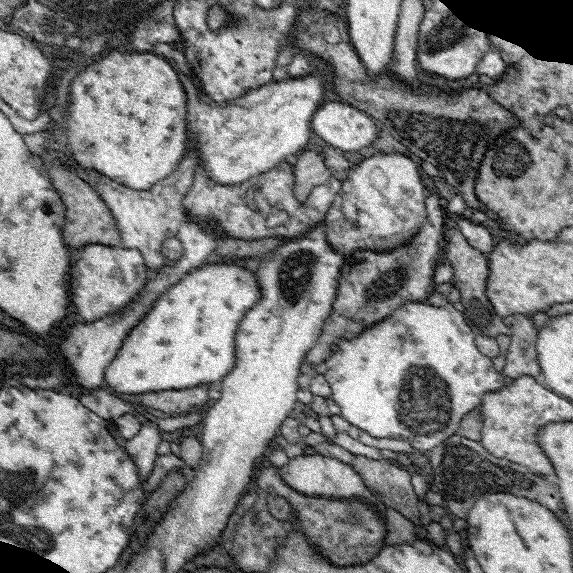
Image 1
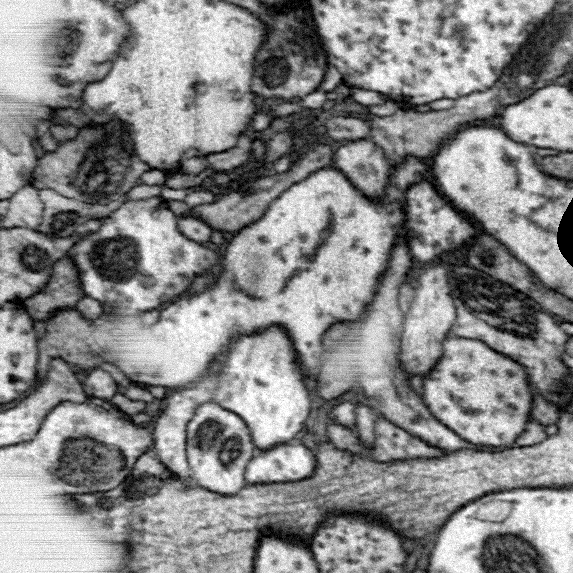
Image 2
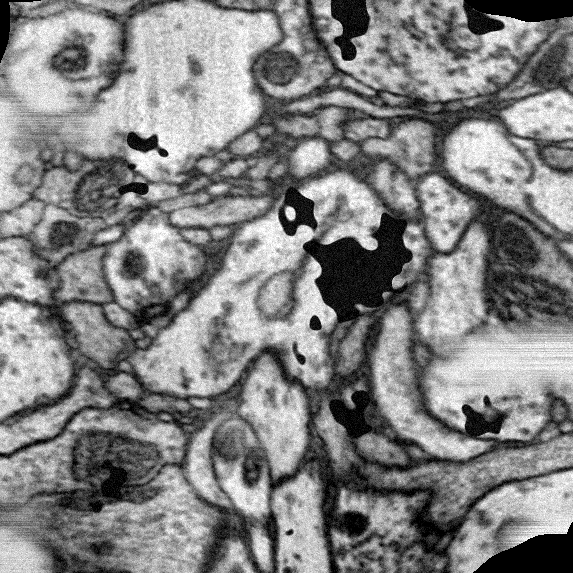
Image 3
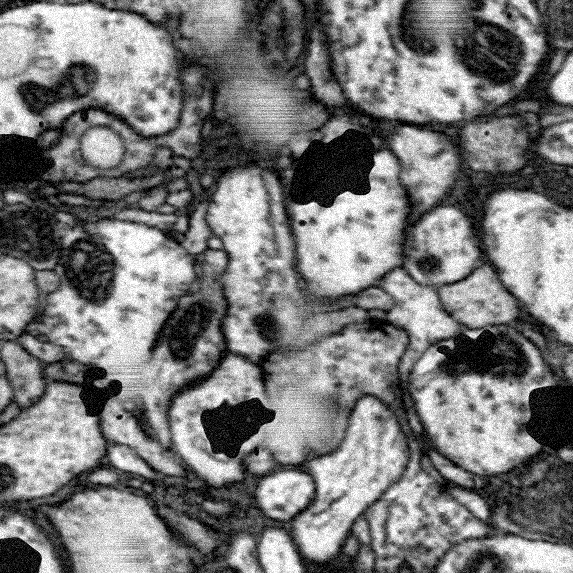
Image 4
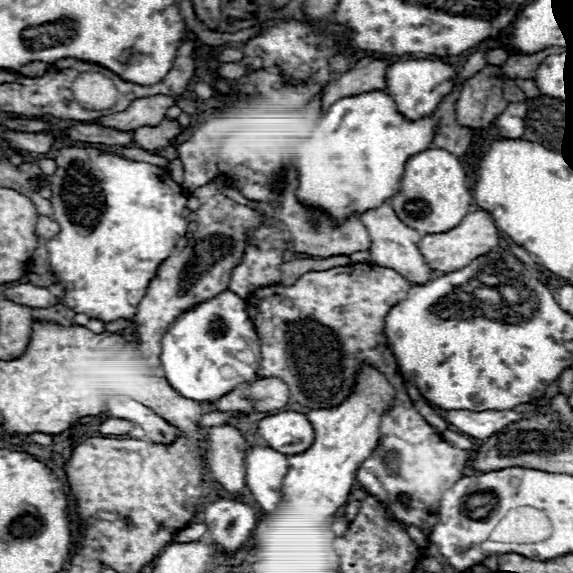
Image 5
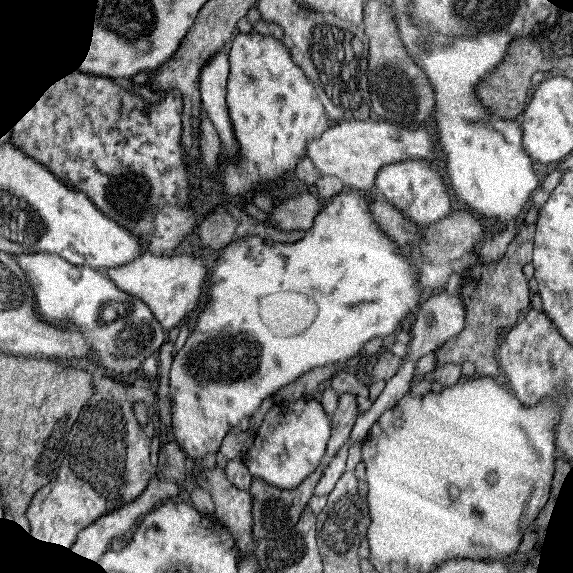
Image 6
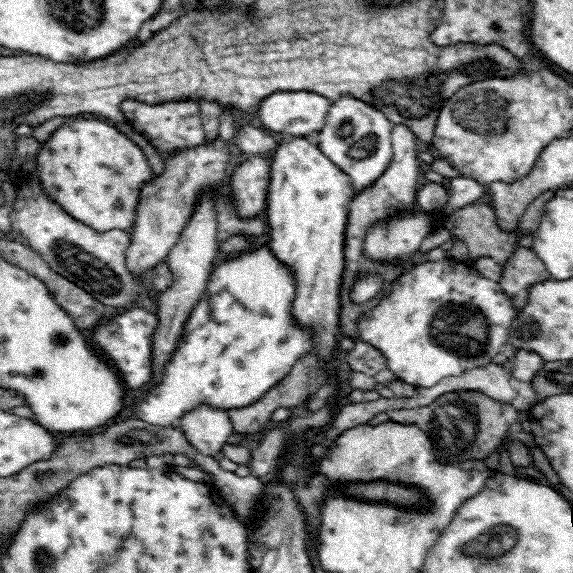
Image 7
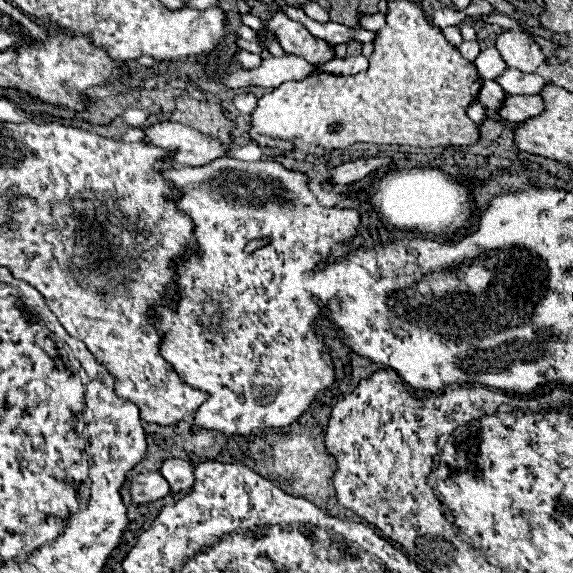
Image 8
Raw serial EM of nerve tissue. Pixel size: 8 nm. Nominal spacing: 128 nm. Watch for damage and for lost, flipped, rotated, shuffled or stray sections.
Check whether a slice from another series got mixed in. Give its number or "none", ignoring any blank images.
8

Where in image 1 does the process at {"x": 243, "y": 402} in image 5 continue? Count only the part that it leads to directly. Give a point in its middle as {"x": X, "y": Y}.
{"x": 334, "y": 159}

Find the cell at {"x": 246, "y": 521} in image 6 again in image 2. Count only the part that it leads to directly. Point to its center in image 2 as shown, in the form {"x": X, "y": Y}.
{"x": 70, "y": 337}

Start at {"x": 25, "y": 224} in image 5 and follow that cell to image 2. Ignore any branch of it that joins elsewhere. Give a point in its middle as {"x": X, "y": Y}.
{"x": 5, "y": 265}

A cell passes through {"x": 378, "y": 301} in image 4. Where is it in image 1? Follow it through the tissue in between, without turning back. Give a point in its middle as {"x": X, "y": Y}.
{"x": 172, "y": 248}

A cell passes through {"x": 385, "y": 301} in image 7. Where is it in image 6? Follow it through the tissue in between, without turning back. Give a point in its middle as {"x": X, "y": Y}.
{"x": 290, "y": 445}

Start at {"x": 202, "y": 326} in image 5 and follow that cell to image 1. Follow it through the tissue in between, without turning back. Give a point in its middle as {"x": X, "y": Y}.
{"x": 378, "y": 206}

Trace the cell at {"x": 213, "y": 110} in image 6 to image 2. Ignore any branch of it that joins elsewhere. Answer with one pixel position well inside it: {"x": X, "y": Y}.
{"x": 382, "y": 381}

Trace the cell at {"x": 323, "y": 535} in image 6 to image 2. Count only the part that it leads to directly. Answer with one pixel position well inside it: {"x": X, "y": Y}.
{"x": 100, "y": 165}

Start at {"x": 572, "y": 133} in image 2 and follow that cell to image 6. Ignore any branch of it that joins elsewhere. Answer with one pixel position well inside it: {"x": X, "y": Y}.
{"x": 558, "y": 121}

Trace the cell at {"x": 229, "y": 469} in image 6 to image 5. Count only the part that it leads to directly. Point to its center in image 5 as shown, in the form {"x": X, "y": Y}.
{"x": 21, "y": 294}

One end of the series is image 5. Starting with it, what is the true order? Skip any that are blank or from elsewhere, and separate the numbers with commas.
5, 4, 1, 7, 2, 3, 6

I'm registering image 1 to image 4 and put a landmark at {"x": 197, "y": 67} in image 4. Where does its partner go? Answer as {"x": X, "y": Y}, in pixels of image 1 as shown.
{"x": 238, "y": 543}

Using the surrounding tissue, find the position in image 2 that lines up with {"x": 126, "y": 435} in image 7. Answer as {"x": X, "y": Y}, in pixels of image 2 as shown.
{"x": 440, "y": 131}

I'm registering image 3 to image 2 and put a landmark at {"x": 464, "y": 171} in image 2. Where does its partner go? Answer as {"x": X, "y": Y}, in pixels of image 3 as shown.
{"x": 482, "y": 161}

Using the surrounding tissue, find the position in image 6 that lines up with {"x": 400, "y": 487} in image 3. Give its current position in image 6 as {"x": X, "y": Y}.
{"x": 179, "y": 141}

